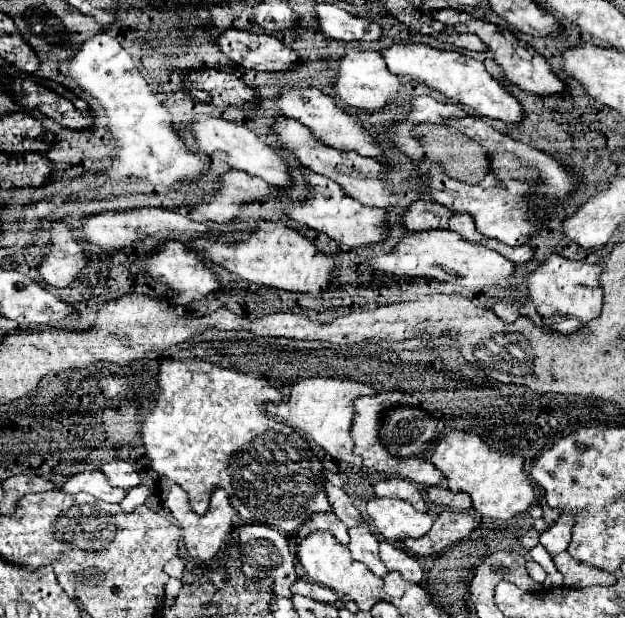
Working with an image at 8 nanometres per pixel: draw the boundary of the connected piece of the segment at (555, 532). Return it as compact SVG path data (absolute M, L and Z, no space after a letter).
M563 513L551 529L541 533L541 545L547 549L551 557L567 551L571 541L571 525L575 523L575 517L571 513Z

